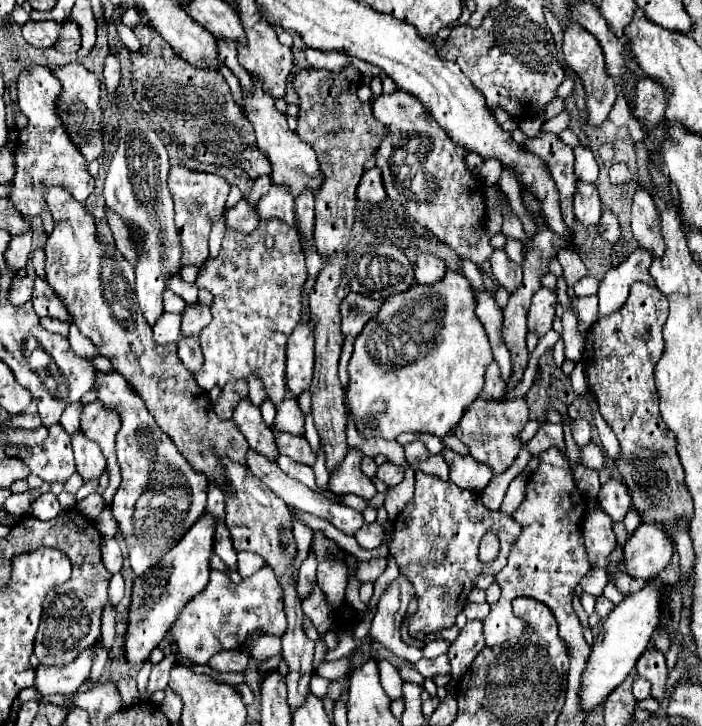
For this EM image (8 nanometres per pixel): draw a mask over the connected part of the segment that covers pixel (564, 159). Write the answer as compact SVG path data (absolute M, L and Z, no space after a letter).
M542 132L538 138L532 138L522 144L526 152L536 154L546 164L552 180L556 182L556 188L560 192L560 208L562 218L568 226L568 232L572 234L574 226L574 212L572 212L572 200L578 184L578 176L574 172L574 152L568 144L562 142L558 134Z

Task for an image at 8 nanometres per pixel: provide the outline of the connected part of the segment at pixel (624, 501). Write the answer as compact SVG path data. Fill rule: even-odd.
M608 480L598 492L600 506L614 522L624 522L632 502L628 500L628 488L620 480Z

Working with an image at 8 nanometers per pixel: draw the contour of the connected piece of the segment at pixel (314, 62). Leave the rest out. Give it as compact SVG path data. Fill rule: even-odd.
M306 48L306 60L312 68L326 68L330 72L340 72L350 64L342 52L316 52L314 48Z

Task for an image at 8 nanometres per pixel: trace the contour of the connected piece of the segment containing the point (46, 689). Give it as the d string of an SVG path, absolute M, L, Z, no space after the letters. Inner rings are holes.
M90 646L66 666L38 666L34 686L40 694L76 694L86 682L96 650Z

